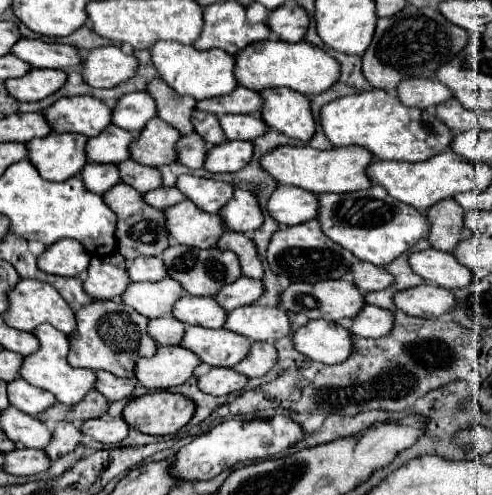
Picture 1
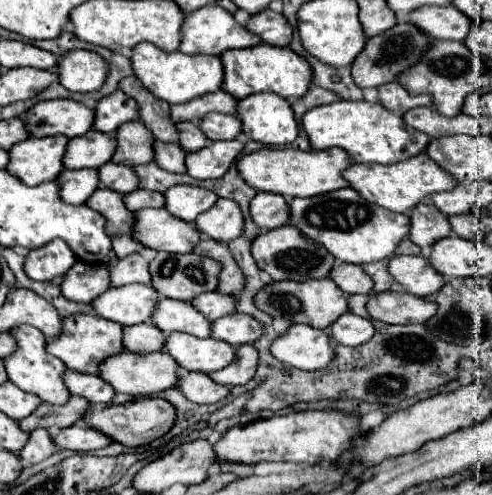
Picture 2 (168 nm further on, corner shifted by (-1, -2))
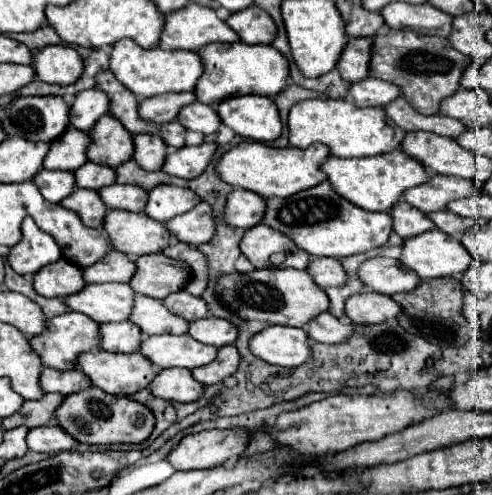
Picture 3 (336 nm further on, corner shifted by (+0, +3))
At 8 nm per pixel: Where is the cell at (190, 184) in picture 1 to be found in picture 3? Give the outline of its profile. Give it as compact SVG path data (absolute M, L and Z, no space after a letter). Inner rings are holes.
M158 186L150 192L144 212L154 220L168 222L174 216L180 216L180 214L192 210L196 204L200 204L200 198L190 188Z

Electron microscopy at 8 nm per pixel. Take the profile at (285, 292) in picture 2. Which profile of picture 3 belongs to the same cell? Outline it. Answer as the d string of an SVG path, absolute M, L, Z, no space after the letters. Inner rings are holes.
M270 268L254 270L250 274L222 276L216 294L244 320L264 320L268 324L286 326L304 326L330 306L330 298L318 284L314 284L314 280L310 280L308 272L294 268Z

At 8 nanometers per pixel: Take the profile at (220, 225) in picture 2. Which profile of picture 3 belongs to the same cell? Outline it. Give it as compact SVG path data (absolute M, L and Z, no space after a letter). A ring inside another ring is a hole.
M200 202L194 206L194 210L168 220L166 226L178 240L194 246L210 242L210 238L216 234L216 218L208 202Z

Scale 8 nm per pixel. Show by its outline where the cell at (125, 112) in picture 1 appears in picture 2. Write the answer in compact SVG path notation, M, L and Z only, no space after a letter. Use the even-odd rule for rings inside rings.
M115 91L115 93L103 97L99 101L99 105L95 107L93 129L107 133L107 135L115 133L121 123L135 121L139 117L135 107L137 107L137 103L133 99L129 99L123 91Z

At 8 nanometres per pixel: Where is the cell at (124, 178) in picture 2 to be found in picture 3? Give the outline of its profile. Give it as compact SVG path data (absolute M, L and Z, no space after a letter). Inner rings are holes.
M86 162L82 168L78 168L76 180L78 180L78 188L92 188L92 190L100 190L104 186L112 186L116 184L116 174L114 168L110 166L102 166L102 164L94 164L94 162Z

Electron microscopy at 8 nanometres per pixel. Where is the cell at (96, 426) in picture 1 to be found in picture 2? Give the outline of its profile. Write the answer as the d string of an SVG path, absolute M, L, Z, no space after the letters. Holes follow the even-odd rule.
M77 423L53 435L53 441L59 449L69 449L69 451L93 451L111 443L111 439L107 439L103 433L93 429L83 429L83 425Z

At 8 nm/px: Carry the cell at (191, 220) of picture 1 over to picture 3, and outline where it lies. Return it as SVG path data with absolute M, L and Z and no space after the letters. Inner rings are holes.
M110 210L106 214L104 228L114 248L132 258L162 252L170 242L176 240L164 222L158 222L144 212Z

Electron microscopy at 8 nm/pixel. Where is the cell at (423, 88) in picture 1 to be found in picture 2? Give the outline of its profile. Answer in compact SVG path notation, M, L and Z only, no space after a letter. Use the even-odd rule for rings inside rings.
M395 81L377 87L377 91L379 91L379 105L383 105L385 109L389 109L395 115L401 115L401 113L405 113L407 109L413 109L413 107L431 105L431 97L429 95L409 95Z

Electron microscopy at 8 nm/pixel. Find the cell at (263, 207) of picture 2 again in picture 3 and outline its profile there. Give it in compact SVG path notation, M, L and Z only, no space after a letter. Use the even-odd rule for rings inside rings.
M242 188L230 192L226 204L226 222L230 226L248 230L260 224L264 214L266 214L266 200L256 192L242 190Z

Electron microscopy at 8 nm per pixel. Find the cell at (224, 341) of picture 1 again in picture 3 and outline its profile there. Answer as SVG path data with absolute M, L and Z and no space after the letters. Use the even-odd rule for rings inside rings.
M188 334L146 336L140 352L160 368L198 368L210 364L218 356L218 348L202 344Z

